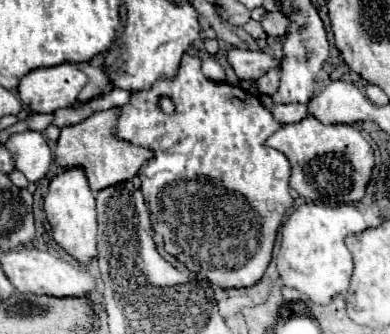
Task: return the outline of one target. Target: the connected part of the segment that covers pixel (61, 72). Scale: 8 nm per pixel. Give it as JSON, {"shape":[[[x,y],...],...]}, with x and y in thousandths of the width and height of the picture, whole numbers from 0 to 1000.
{"shape":[[[185,192],[97,204],[51,234],[46,287],[77,335],[128,341],[190,311],[221,246],[221,222]]]}

